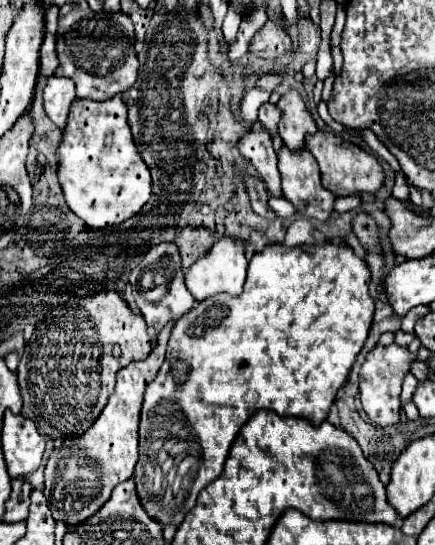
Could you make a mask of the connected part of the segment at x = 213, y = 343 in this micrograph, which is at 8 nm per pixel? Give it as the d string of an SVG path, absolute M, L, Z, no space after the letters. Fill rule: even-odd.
M342 239L340 247L334 241L326 241L324 245L300 245L300 247L286 247L282 243L268 243L262 251L254 253L254 257L248 263L248 279L244 283L244 291L238 297L232 297L228 293L218 293L214 297L208 297L200 303L194 305L194 311L190 309L186 315L182 315L170 335L168 341L168 349L166 349L166 359L156 375L156 379L146 387L146 395L144 395L144 405L142 405L142 417L140 417L140 459L136 463L136 471L134 471L134 479L136 479L136 491L138 497L142 501L142 505L146 507L146 511L154 517L160 519L162 525L166 523L174 523L180 525L182 517L186 517L186 511L190 511L196 503L198 493L210 483L214 481L224 467L224 461L228 457L228 449L232 445L232 441L236 439L240 427L254 415L256 409L268 409L274 411L282 417L304 417L308 421L312 421L314 425L322 423L328 415L328 409L332 405L332 401L336 399L336 393L340 389L340 385L348 379L350 367L356 361L356 355L360 353L370 325L372 325L372 317L374 317L374 299L368 293L368 285L370 285L370 265L360 259L352 247ZM170 399L178 405L180 413L158 413L158 403Z

